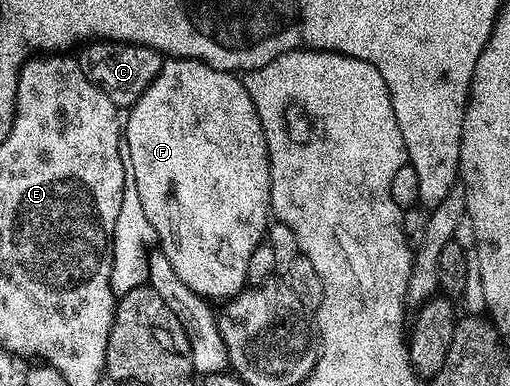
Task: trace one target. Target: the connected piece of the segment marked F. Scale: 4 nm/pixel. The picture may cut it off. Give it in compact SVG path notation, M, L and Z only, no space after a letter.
M167 58L163 62L160 73L148 85L139 99L129 108L130 116L124 126L124 136L128 141L128 154L135 173L137 192L140 193L141 207L151 222L157 235L157 246L172 261L172 269L176 269L176 277L188 285L207 301L225 301L233 295L239 295L247 286L246 278L252 275L249 262L252 252L267 238L268 228L272 222L270 210L270 162L268 161L268 145L264 141L264 129L260 125L260 113L256 113L256 105L252 105L252 97L248 97L248 89L237 74L220 69L212 69L212 65L201 63L198 59Z

